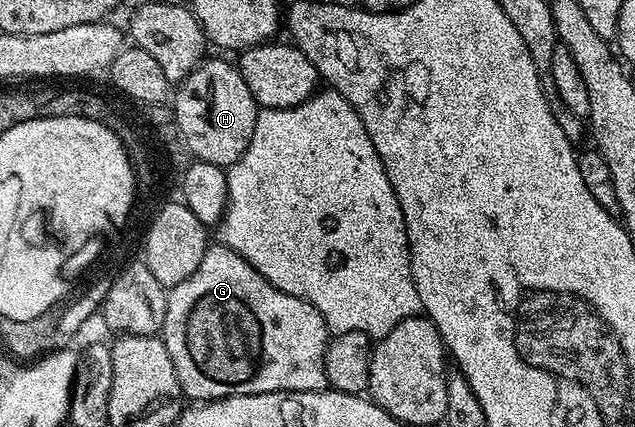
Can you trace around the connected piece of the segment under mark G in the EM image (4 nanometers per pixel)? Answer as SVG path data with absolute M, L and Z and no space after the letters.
M218 242L208 247L201 266L188 280L168 291L161 339L173 358L183 395L191 402L266 392L322 392L328 387L325 350L329 333L323 315L309 302L277 290L241 254Z

